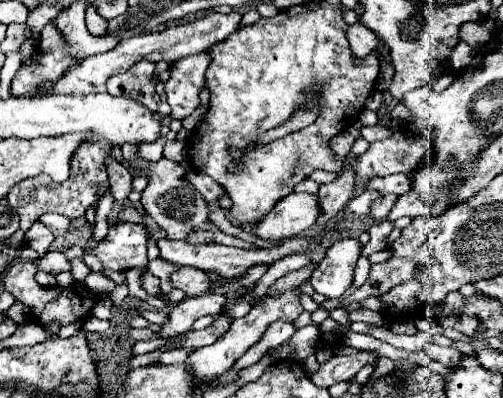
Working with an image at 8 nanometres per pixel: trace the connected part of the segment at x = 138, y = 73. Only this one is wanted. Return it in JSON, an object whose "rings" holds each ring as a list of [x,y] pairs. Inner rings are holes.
{"rings":[[[142,60],[131,70],[127,70],[125,74],[117,74],[117,76],[109,78],[107,92],[111,96],[133,98],[133,100],[145,104],[151,112],[155,112],[159,108],[159,104],[153,100],[153,96],[155,96],[155,86],[151,84],[153,70],[155,70],[154,63]]]}

